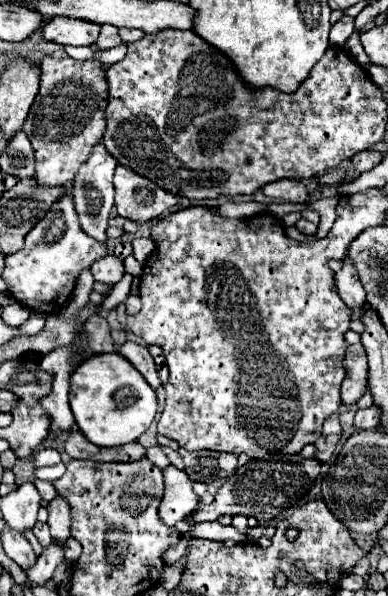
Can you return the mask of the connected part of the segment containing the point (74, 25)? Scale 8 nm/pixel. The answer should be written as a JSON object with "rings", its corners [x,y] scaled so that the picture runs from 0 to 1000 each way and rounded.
{"rings":[[[142,27],[106,44],[106,60],[121,70],[142,70],[157,77],[173,77],[173,74],[235,77],[235,74],[245,74],[255,50],[260,50],[255,40],[240,40],[224,34]]]}

